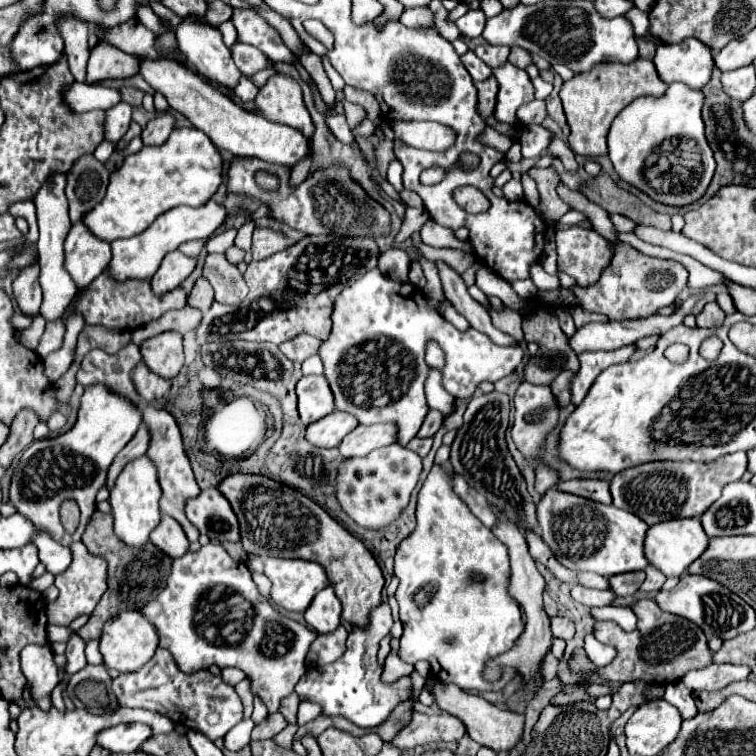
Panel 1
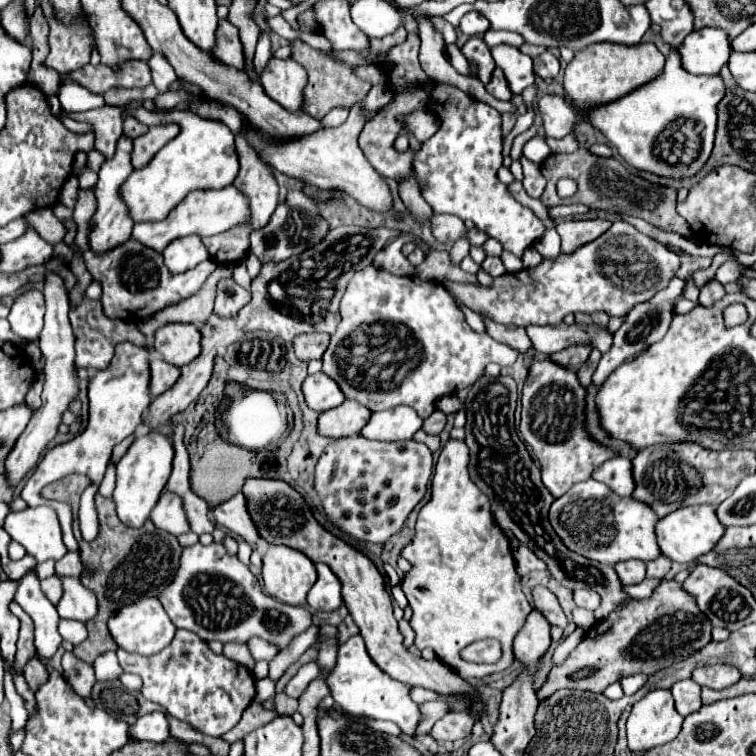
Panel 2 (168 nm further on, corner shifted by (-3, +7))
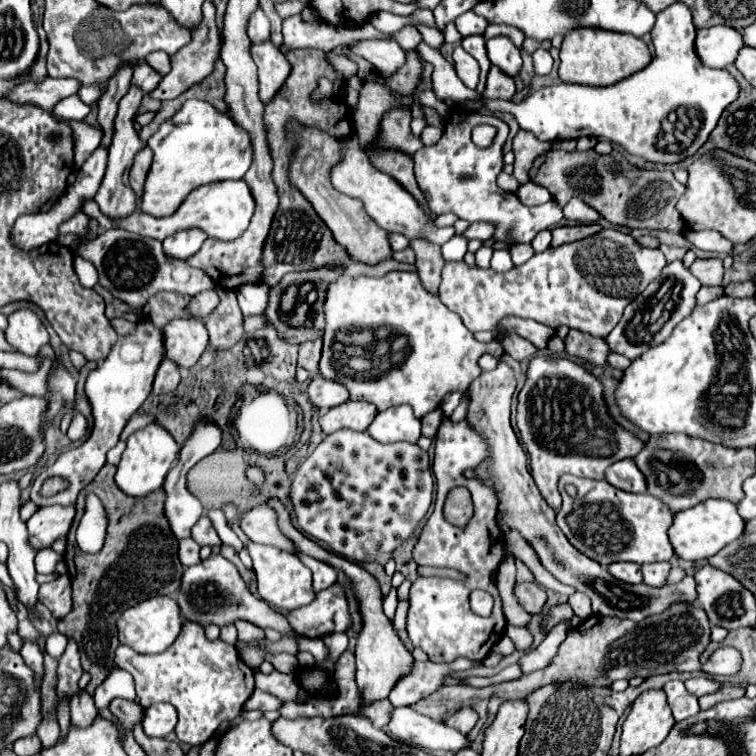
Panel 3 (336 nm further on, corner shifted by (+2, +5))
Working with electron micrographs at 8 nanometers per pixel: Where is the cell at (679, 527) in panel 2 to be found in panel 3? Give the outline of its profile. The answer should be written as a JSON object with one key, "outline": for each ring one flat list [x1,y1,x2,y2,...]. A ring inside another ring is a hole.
{"outline":[[713,498,713,500,701,502,693,508,677,512,673,526,669,528,669,540,679,558,699,562,699,560,707,560,709,556,717,554,727,544,735,542,743,534,743,530,745,530,745,520,739,516,737,506,729,500]]}

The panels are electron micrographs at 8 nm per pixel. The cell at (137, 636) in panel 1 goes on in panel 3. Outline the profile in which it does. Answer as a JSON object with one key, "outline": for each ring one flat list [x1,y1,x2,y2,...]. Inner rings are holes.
{"outline":[[155,596,145,602,135,604,125,614,121,614,121,618,117,622,119,640,123,644,129,644,131,648,135,648,141,654,157,654,157,652,163,652,165,648,169,648,175,642,175,638,179,636,181,626,183,626,183,618,179,612,179,604,175,598,169,598,169,596]]}

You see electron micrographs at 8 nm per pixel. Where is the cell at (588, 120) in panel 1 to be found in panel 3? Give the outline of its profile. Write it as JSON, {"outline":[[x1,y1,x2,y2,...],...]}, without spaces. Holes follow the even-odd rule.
{"outline":[[575,28,563,38,563,44,561,44,559,78,571,84,609,86,639,72,649,62,651,62,649,48,637,36,617,34,617,32,601,30,601,28]]}

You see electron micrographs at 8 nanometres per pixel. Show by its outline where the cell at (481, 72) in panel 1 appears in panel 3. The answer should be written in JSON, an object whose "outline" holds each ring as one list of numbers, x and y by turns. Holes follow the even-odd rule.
{"outline":[[467,36,461,40,461,46,465,52,469,52,481,66,481,78,479,78,479,86,477,86,477,92,483,94,483,88,485,88,485,78,487,78,487,72,491,68,491,62,487,58,487,50,485,50,485,38,483,36]]}

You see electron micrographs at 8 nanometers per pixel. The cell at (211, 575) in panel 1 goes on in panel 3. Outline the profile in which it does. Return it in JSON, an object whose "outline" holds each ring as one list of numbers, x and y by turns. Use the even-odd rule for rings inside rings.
{"outline":[[213,554,209,560,203,560,197,566,191,566,185,570,183,580,181,580,181,588,179,588,179,596,177,602,181,606,181,616,185,620,193,620,197,624,207,624,213,622,217,626,225,626,225,624,233,624,233,620,249,620,261,628,275,628,281,634,293,634,297,638,299,651,310,652,315,659,315,664,325,664,325,660,329,658,329,650,325,644,321,644,319,638,303,638,297,636,291,628,289,622,285,620,283,614,275,612,269,604,265,604,263,600,255,598,249,588,245,586,243,578,239,576,237,568,225,560,221,554]]}

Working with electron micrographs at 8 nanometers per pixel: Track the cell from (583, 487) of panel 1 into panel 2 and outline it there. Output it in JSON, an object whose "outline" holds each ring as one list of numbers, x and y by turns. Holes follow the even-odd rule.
{"outline":[[612,458,600,464,592,472,592,478,596,482,604,482,618,496,630,496,630,490,634,490,632,464,628,458]]}

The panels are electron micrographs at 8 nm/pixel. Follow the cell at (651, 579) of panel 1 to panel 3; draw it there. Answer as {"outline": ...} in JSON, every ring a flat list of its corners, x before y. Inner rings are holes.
{"outline":[[655,562,643,564,643,582,649,586,663,586,667,582,671,564,669,562]]}

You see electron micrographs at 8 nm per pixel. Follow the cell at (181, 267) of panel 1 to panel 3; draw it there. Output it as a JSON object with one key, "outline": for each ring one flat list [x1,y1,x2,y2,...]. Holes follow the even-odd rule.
{"outline":[[201,228,179,230,173,236,167,236,163,240,163,248,165,248,167,256,187,260,189,256,193,256,201,248,201,244,205,242,205,238,207,238,207,234]]}

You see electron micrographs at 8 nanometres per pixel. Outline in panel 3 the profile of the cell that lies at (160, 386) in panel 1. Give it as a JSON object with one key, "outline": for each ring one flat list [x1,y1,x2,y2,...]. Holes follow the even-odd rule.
{"outline":[[165,358,159,366,159,370,157,370,157,376,155,376,155,382,153,382,153,394,173,392,177,388,179,380,181,380,181,376,179,376,177,364]]}

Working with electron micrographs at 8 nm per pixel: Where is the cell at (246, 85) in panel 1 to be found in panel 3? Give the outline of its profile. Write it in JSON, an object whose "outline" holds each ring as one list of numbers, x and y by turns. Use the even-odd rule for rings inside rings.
{"outline":[[257,8,247,22,247,34,251,40,267,40,269,38,269,20,261,8]]}

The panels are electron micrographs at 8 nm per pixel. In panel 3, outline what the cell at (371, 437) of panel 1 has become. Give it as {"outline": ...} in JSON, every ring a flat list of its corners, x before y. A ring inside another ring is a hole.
{"outline":[[401,404,379,412,367,432,381,442,417,442,421,438,421,420,415,418,407,404]]}

